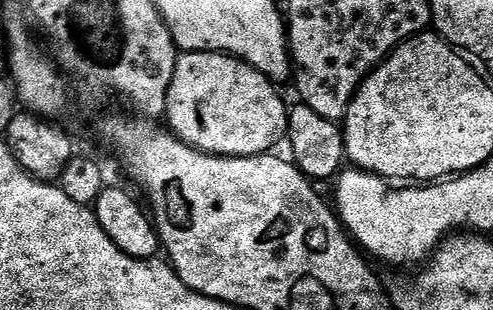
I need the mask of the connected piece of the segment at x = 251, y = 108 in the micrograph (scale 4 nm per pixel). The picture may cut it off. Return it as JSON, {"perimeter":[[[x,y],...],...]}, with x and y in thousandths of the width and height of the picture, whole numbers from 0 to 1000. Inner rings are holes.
{"perimeter":[[[369,168],[341,277],[335,397],[375,465],[430,503],[529,503],[546,494],[562,439],[582,435],[584,335],[572,326],[558,261],[542,258],[509,206],[454,168]]]}

